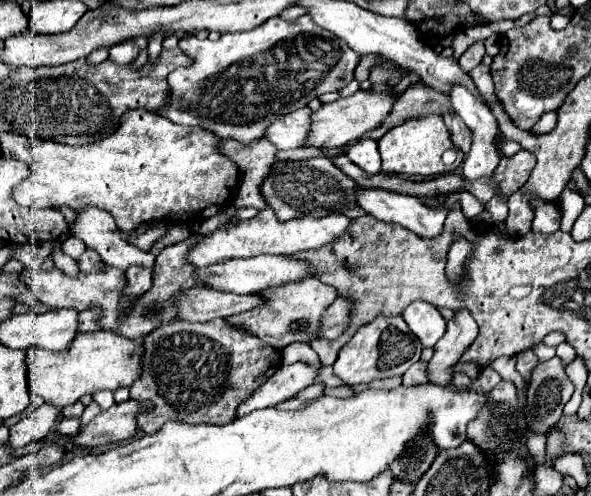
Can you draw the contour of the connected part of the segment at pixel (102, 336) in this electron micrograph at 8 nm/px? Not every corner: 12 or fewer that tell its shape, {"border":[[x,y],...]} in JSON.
{"border":[[109,330],[71,348],[27,350],[29,382],[49,404],[129,388],[143,342]]}

